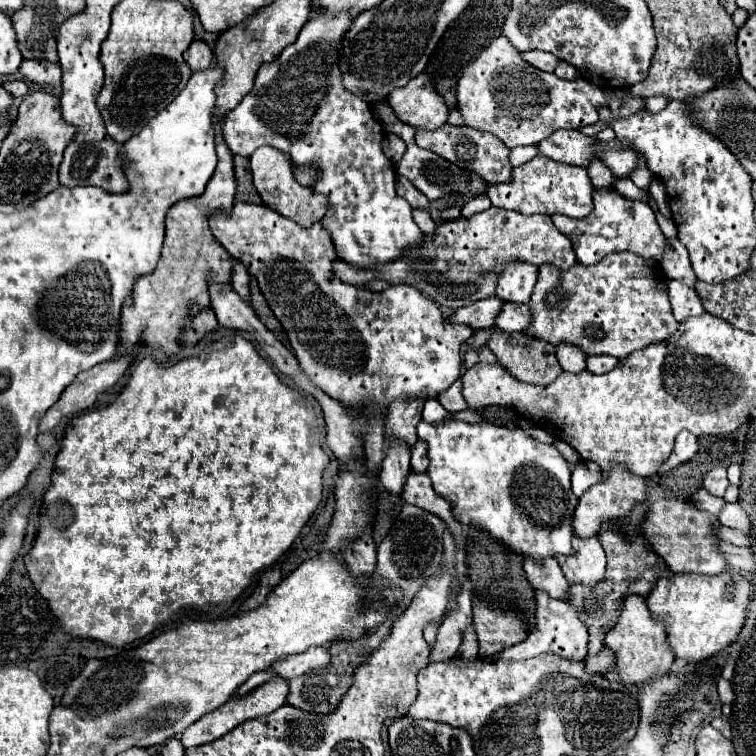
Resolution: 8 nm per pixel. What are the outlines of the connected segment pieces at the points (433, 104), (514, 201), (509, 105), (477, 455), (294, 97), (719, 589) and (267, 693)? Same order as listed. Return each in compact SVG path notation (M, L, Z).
M420 74L408 86L394 90L388 102L396 116L414 128L438 130L448 118L444 98L436 92L436 84L428 74Z
M534 156L530 162L512 170L510 182L488 186L486 194L494 206L520 212L523 215L563 214L570 218L584 218L592 212L592 182L586 168L560 164L544 156Z
M498 36L470 66L466 66L456 96L466 124L480 132L494 134L508 148L538 144L560 128L594 124L599 120L600 108L608 107L604 92L592 82L584 78L560 80L556 74L524 64L520 52L504 36Z
M448 420L436 426L420 422L417 435L420 440L428 442L430 466L426 474L430 476L436 494L452 504L458 522L488 530L496 540L504 542L526 558L532 556L534 560L544 560L558 554L572 554L572 512L578 504L578 498L570 488L570 466L552 444L534 440L522 428L510 430L486 422L468 424L458 420Z
M314 12L304 24L298 40L286 46L274 62L260 68L252 92L242 100L242 104L238 104L238 108L221 119L220 126L225 142L235 155L252 156L258 146L268 144L288 154L294 164L316 164L320 178L316 180L314 190L324 194L330 202L330 208L320 222L330 230L340 260L358 268L372 268L388 264L400 258L400 252L412 244L420 244L422 232L412 220L412 206L394 190L394 164L380 148L384 140L382 124L372 116L372 110L364 100L340 86L340 70L336 62L344 32L350 24L352 16L348 16L348 12L336 16L330 16L328 12Z
M722 572L716 576L704 574L672 574L658 578L646 598L652 618L666 624L668 644L676 658L700 662L732 644L744 624L746 606L750 602L750 582L742 574Z
M272 678L272 680L264 682L264 684L260 684L258 688L254 688L252 692L248 692L246 696L242 696L242 698L236 698L236 696L234 696L234 698L230 698L226 704L222 704L220 708L216 708L214 712L202 716L196 724L188 726L188 728L182 732L180 740L182 740L184 748L192 748L192 746L202 746L202 744L214 742L216 738L222 738L224 734L228 734L230 730L234 730L234 728L236 728L238 724L242 724L244 720L248 720L248 718L258 718L258 716L266 716L266 714L270 714L272 710L284 706L286 696L288 696L288 680Z

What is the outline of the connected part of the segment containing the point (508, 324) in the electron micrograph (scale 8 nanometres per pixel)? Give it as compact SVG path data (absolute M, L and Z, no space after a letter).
M502 302L500 314L494 320L494 326L498 326L504 332L518 332L528 328L530 316L528 316L528 306L526 304L508 304Z

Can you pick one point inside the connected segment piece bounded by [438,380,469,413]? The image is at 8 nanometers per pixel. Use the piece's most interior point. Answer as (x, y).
(452, 399)

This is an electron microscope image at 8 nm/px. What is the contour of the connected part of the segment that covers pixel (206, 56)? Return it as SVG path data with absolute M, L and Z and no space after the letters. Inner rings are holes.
M194 40L190 44L190 48L184 52L184 60L186 64L190 66L192 72L200 72L200 70L206 70L212 66L212 50L208 48L206 42L200 42L200 40Z

